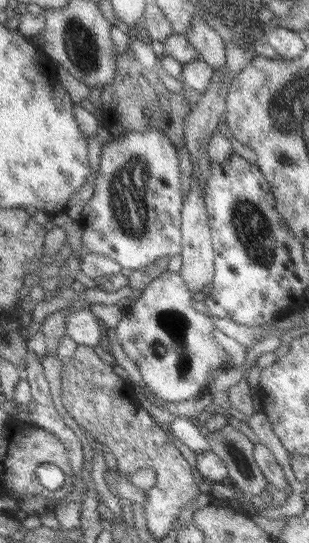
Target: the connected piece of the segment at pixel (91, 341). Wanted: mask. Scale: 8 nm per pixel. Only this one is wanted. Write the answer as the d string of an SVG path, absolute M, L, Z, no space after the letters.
M74 309L66 315L64 334L75 343L90 348L95 347L99 343L99 337L101 337L100 324L89 310Z

